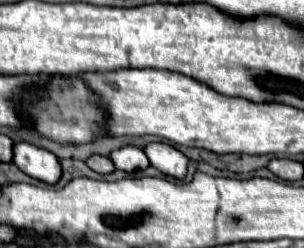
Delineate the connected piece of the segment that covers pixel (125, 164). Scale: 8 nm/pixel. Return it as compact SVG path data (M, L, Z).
M123 147L123 149L113 151L109 157L113 159L113 163L115 163L117 169L127 171L127 173L149 167L149 159L147 159L145 151L139 149L139 147Z

